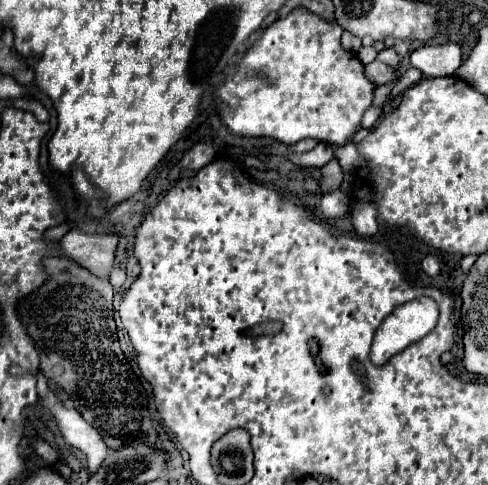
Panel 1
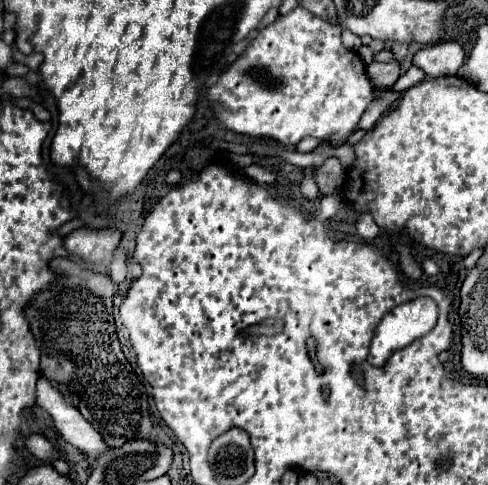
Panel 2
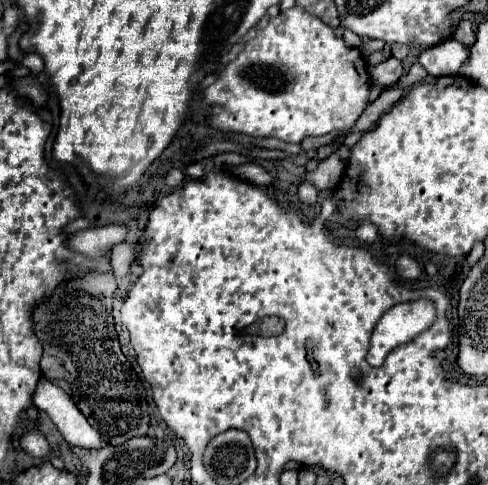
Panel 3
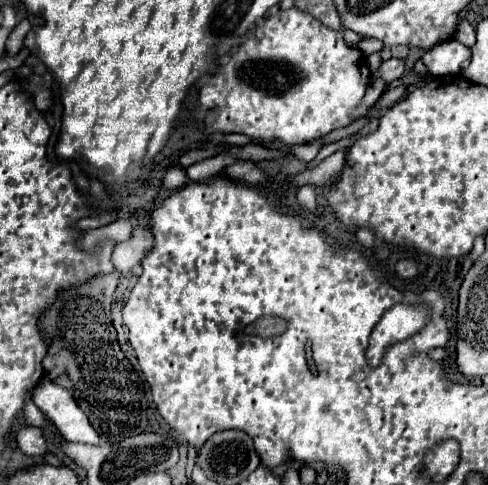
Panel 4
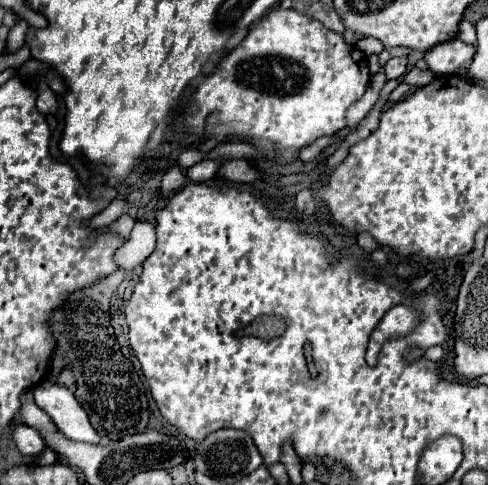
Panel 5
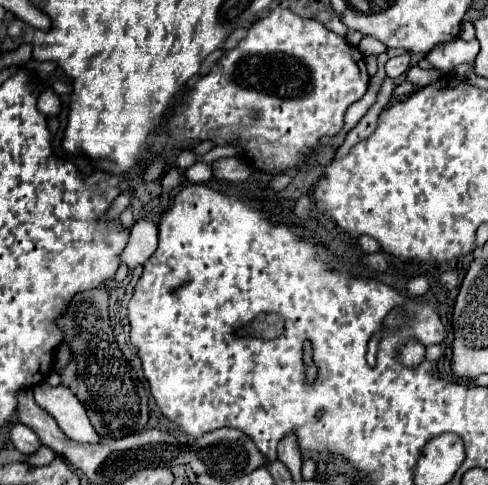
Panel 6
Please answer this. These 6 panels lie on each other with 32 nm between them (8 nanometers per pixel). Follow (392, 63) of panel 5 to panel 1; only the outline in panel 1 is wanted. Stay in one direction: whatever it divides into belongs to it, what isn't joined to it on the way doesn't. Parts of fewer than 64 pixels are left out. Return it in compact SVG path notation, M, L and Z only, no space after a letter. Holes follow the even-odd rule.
M378 60L366 64L366 76L368 80L374 84L374 86L382 86L382 84L390 84L396 80L396 68L388 66L388 64L382 64Z

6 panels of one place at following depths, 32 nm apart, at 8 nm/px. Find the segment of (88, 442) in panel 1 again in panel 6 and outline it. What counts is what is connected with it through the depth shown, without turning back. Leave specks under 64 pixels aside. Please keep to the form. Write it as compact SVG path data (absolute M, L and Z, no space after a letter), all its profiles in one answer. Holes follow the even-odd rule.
M46 382L36 384L34 400L48 414L52 414L62 428L62 432L76 442L98 442L98 434L92 428L84 406L78 402L74 392L68 386L48 386Z

